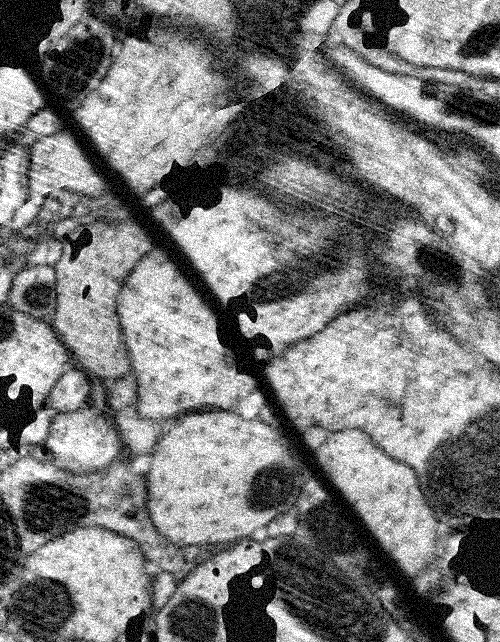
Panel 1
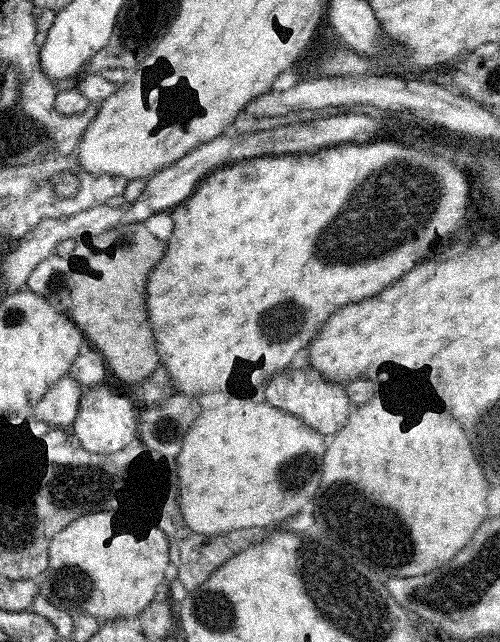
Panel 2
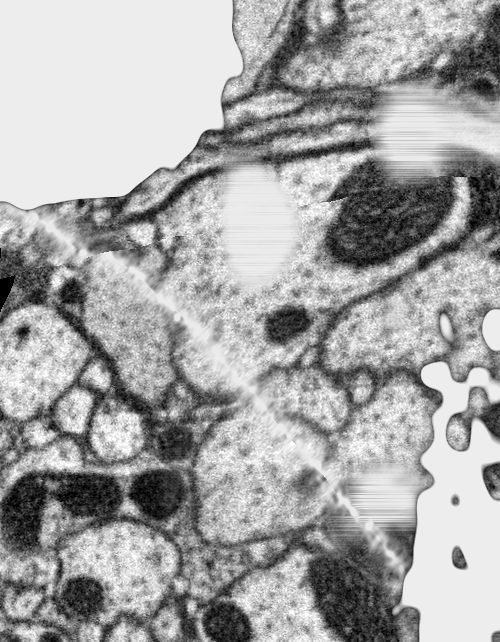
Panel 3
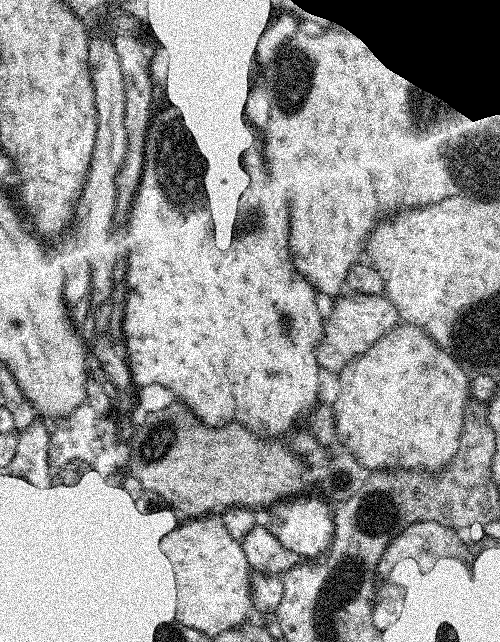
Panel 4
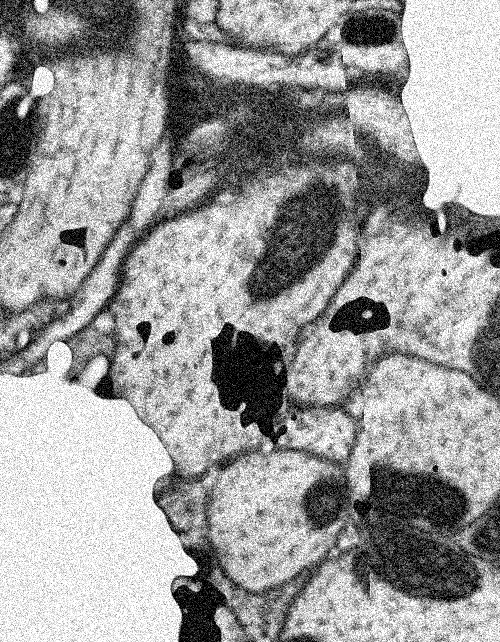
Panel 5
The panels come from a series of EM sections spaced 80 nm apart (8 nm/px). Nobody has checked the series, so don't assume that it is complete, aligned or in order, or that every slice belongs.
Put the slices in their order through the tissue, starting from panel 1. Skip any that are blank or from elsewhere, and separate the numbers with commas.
1, 5, 2, 3, 4

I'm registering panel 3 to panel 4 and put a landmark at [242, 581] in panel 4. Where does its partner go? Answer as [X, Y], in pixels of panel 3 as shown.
[46, 395]

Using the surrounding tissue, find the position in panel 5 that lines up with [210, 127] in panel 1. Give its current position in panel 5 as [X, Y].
[137, 171]

